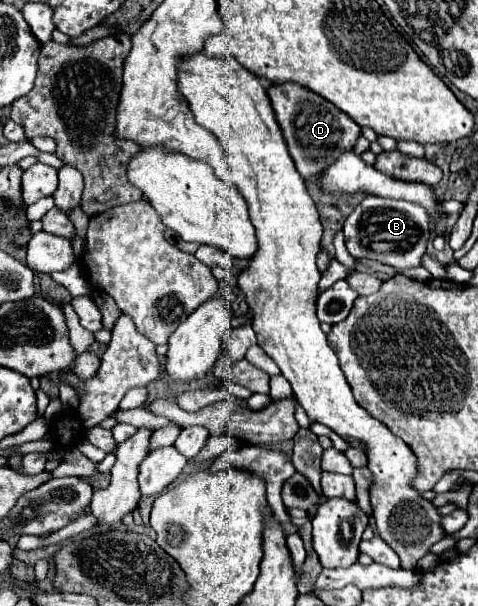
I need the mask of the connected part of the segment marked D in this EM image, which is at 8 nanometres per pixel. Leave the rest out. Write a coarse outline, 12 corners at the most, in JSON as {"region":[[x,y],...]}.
{"region":[[271,84],[277,122],[305,180],[361,134],[301,84]]}

